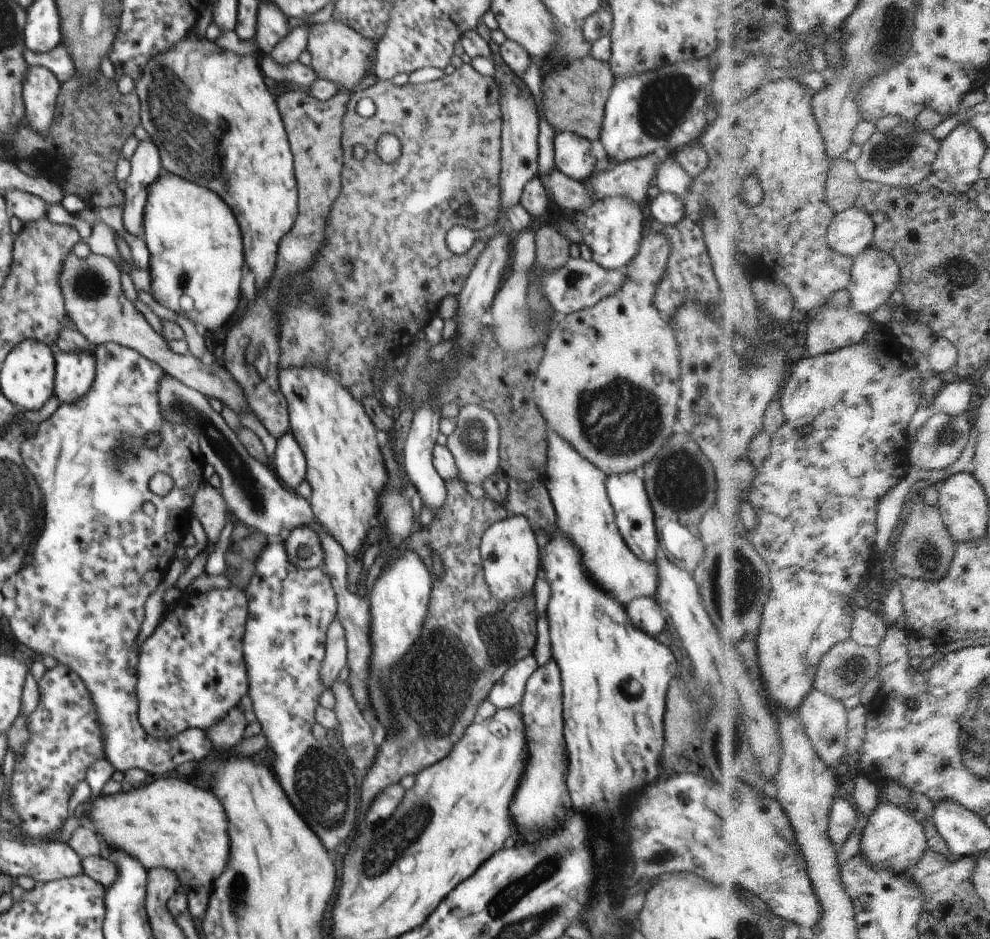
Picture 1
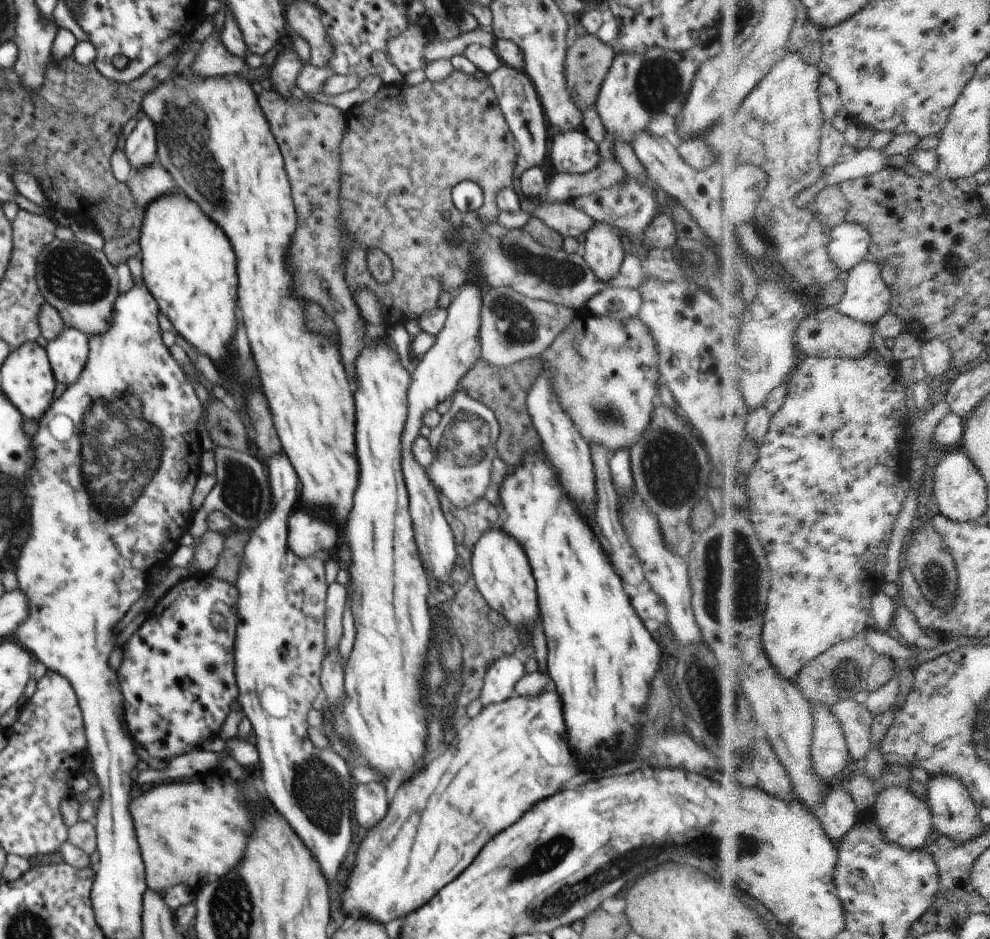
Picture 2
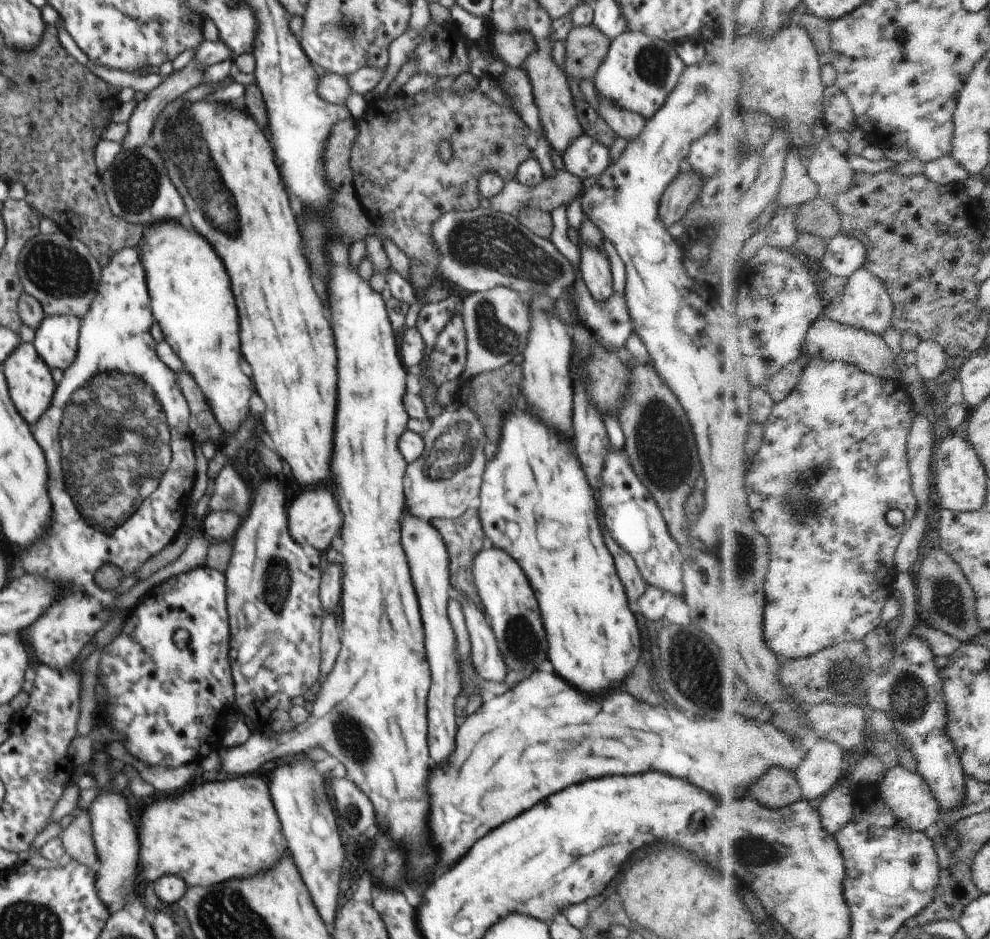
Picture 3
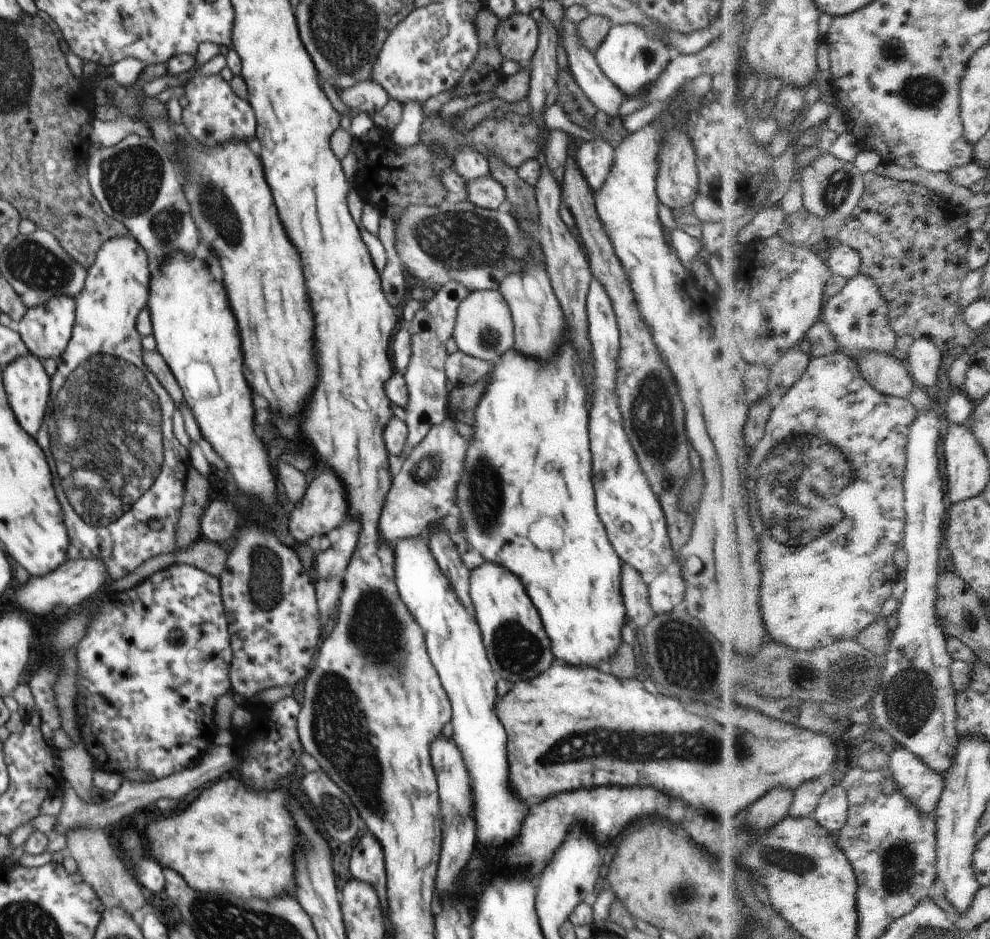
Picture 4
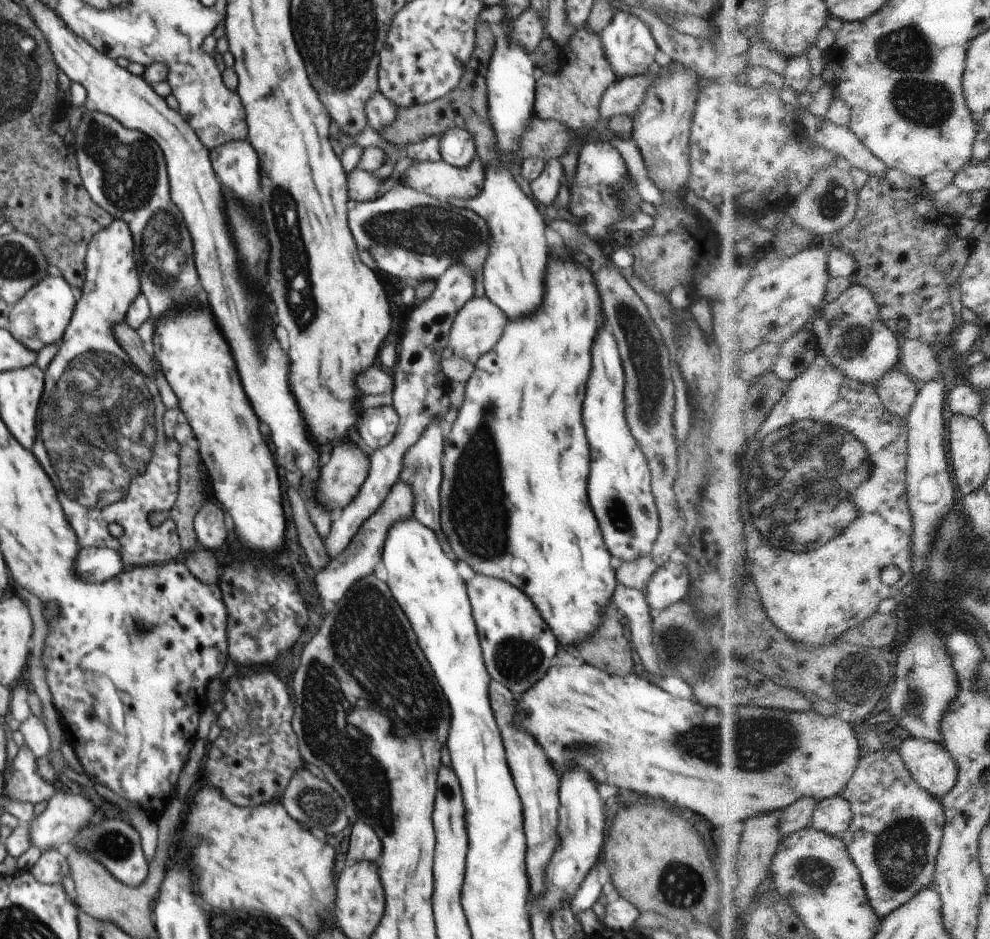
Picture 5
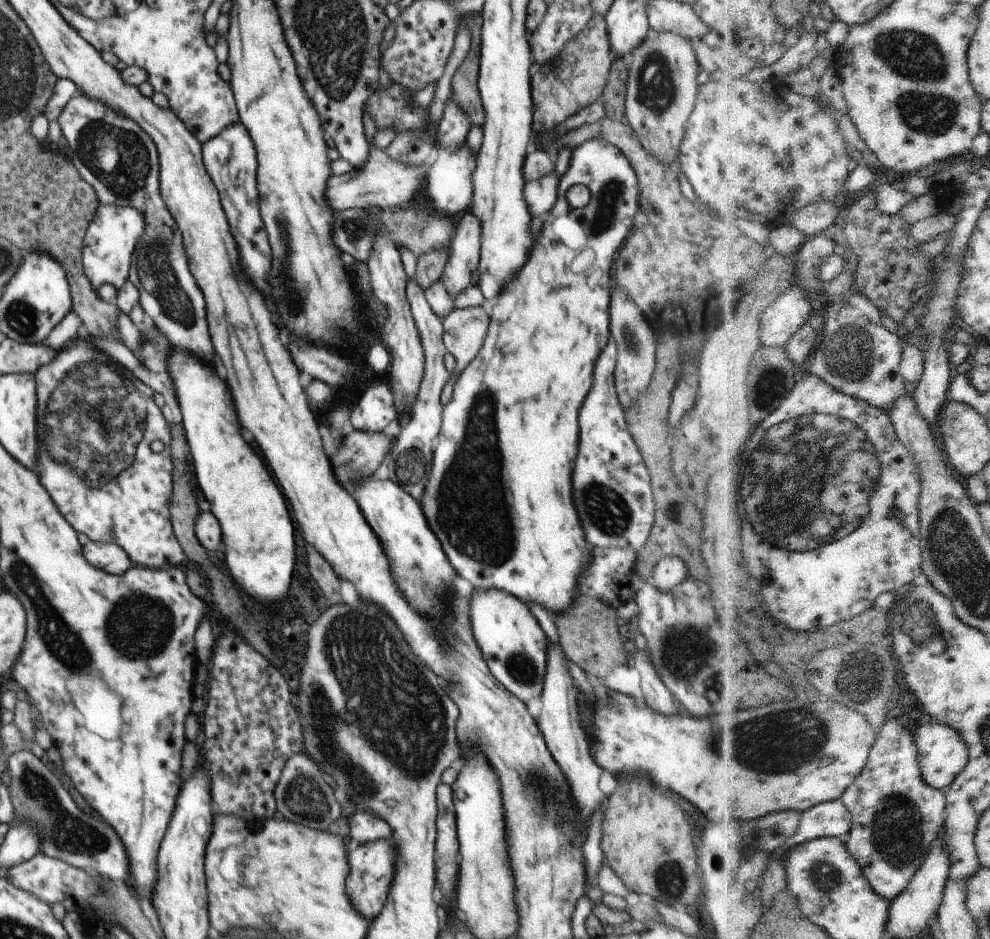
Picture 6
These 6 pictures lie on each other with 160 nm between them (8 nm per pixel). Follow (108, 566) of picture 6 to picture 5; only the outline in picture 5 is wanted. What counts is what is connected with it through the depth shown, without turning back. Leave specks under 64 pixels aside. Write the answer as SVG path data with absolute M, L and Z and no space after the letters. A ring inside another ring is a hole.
M82 547L76 558L76 574L86 582L105 583L124 570L121 556L106 547Z

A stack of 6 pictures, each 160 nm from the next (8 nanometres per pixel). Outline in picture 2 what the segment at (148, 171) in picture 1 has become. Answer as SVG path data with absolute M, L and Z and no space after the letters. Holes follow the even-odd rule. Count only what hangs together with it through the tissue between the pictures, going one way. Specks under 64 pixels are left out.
M142 118L125 140L125 154L132 169L140 170L154 164L157 157L157 138L154 122L150 118Z

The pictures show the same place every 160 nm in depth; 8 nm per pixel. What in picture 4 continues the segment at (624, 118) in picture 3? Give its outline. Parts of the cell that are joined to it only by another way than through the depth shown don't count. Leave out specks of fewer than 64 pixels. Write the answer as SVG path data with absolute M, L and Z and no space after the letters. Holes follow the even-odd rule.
M565 18L562 42L568 55L570 72L598 110L602 110L612 118L620 117L619 110L625 101L625 96L600 70L595 53L591 53L579 43L576 29L576 25Z

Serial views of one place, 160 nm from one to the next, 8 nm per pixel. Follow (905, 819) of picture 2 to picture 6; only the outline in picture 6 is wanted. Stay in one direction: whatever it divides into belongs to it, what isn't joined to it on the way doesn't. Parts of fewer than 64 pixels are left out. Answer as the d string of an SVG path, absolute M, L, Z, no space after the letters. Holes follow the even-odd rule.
M932 723L924 725L915 734L920 751L921 767L926 782L937 789L951 786L953 782L966 770L971 759L970 747L962 735L954 728L943 724Z

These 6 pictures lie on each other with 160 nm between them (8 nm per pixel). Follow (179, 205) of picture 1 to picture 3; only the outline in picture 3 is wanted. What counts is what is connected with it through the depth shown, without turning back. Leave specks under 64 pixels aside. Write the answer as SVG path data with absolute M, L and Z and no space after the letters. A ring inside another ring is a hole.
M156 221L145 228L141 242L139 255L145 270L155 321L160 325L165 341L177 352L180 362L184 362L195 383L204 391L217 422L225 432L234 432L249 414L248 400L252 382L240 370L240 326L234 294L230 288L230 276L214 247L193 226L189 229L178 221Z

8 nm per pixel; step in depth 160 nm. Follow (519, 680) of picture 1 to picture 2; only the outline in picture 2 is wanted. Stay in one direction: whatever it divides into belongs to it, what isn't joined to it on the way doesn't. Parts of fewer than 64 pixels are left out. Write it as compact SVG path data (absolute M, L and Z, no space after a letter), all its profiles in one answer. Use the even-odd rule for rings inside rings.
M519 654L506 655L489 667L479 694L484 707L504 702L512 696L516 683L526 674L524 661Z

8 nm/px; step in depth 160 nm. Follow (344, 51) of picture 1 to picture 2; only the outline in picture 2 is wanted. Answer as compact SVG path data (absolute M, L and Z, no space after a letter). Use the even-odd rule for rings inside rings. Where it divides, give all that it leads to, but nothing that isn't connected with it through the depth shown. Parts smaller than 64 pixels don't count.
M305 2L293 3L286 8L285 19L290 32L303 38L310 45L308 63L326 68L331 55L335 52L335 46L322 24L320 11L316 5Z

